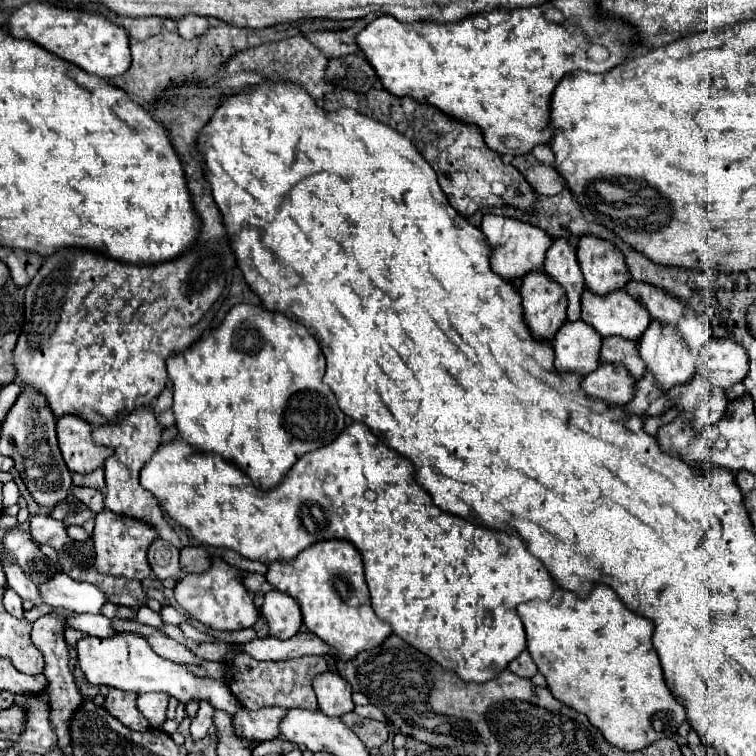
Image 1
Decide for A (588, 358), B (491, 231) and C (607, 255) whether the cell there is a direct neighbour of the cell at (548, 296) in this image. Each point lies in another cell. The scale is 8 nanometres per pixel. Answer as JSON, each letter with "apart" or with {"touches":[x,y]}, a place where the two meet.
{"A":{"touches":[558,329]},"B":{"touches":[531,271]},"C":"apart"}

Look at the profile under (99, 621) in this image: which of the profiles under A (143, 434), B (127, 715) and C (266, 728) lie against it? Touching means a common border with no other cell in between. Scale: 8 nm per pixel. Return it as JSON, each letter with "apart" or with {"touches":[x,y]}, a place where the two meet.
{"A":"apart","B":"apart","C":"apart"}

